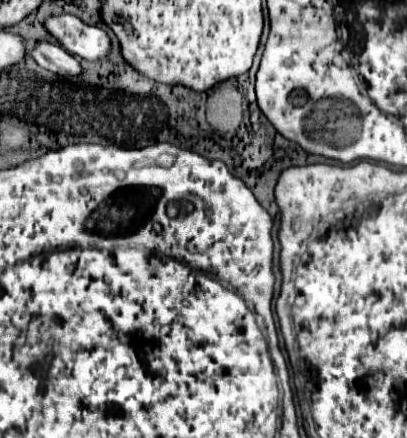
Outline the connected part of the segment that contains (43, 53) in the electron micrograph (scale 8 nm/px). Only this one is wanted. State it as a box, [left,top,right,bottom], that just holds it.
[30,42,82,76]

